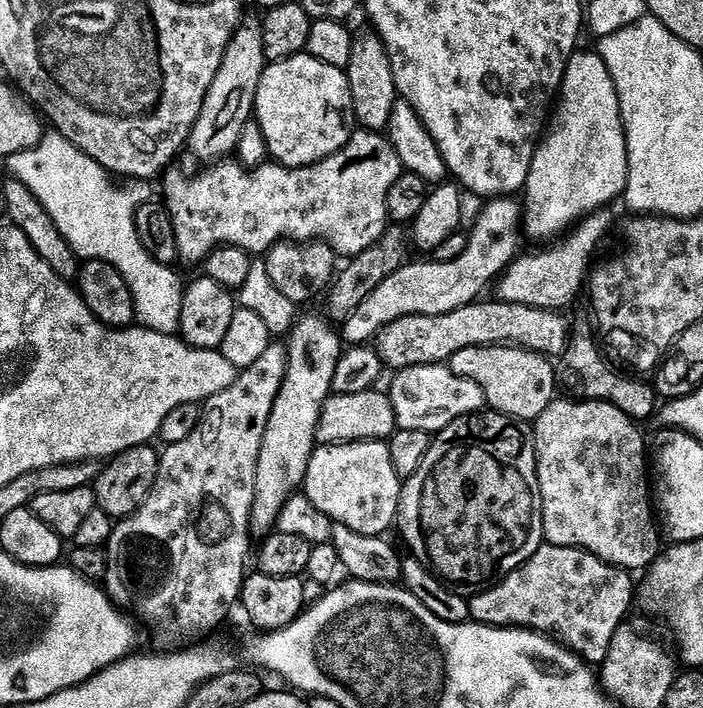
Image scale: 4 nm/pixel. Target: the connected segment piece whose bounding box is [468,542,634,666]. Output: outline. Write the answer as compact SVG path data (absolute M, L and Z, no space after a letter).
M547 542L523 566L513 570L499 584L477 592L468 600L468 614L475 623L491 628L526 628L543 632L555 638L570 652L576 653L585 664L599 666L604 663L612 645L614 634L625 623L628 611L634 604L634 584L631 571L607 564L582 548L563 548Z

